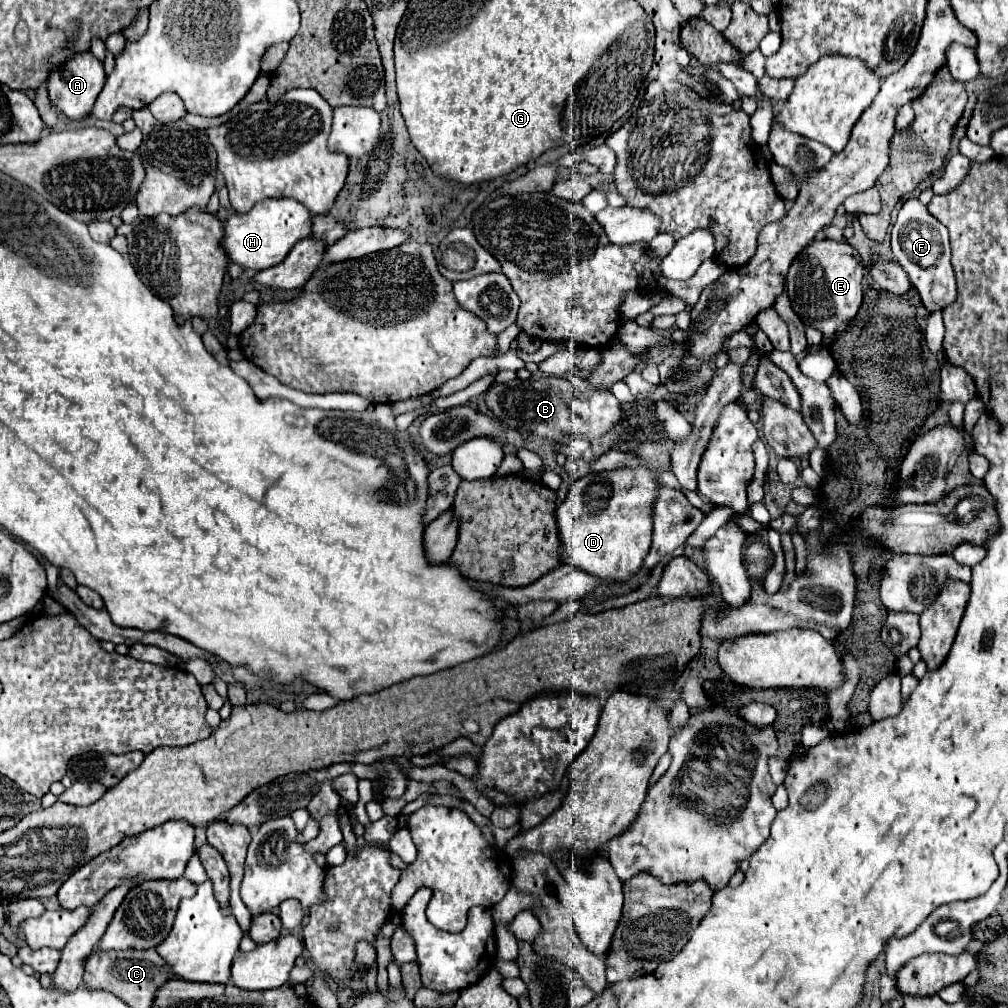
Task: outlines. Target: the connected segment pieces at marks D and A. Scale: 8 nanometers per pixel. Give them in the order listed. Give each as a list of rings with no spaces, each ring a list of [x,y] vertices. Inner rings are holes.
[[[647,468],[591,472],[573,482],[555,518],[563,544],[563,562],[613,584],[625,584],[643,568],[651,546],[651,504],[659,478]]]
[[[85,52],[85,54],[77,54],[65,66],[55,68],[49,76],[47,90],[49,90],[51,104],[55,108],[59,108],[69,120],[83,120],[91,114],[91,108],[93,108],[99,92],[103,90],[103,84],[105,84],[103,64],[91,52]]]

